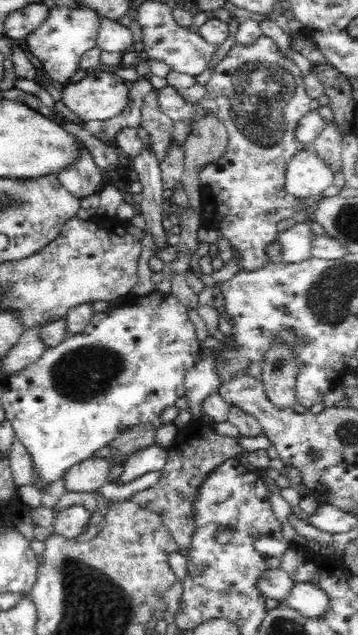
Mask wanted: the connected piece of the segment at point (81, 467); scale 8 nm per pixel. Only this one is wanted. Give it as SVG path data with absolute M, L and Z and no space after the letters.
M94 454L81 463L73 465L65 473L65 487L68 491L91 493L109 482L110 460L96 457Z

